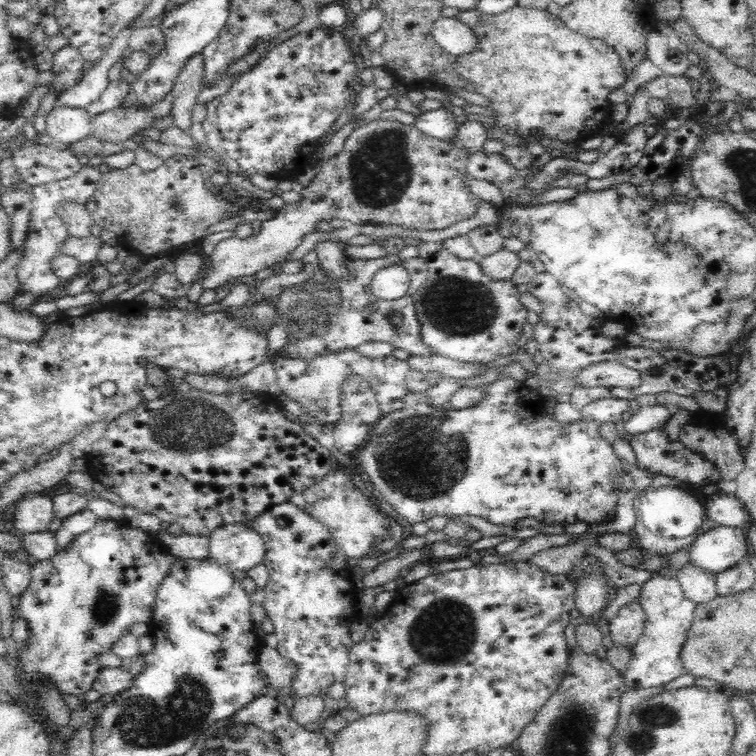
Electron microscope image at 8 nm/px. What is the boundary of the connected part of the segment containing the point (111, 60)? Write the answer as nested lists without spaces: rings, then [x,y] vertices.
[[[134,19],[116,35],[111,45],[106,48],[104,56],[93,63],[92,68],[76,84],[57,97],[54,107],[85,108],[99,99],[111,81],[110,68],[118,62],[123,51],[129,46],[129,38],[133,31],[132,24]]]

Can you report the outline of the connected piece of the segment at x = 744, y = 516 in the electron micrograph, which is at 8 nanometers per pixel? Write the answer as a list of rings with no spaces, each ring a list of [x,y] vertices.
[[[720,491],[708,497],[706,516],[715,526],[746,527],[749,523],[747,511],[735,495]]]

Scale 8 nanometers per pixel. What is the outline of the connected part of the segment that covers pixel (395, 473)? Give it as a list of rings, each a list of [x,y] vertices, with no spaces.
[[[510,377],[496,379],[491,385],[482,387],[484,389],[484,398],[474,404],[468,406],[463,410],[445,410],[442,406],[432,405],[428,401],[428,393],[424,392],[410,392],[403,398],[402,403],[398,405],[398,409],[384,415],[381,419],[374,422],[370,427],[369,434],[364,441],[364,444],[355,452],[357,462],[360,463],[362,472],[370,478],[372,482],[371,488],[374,492],[379,494],[402,518],[406,518],[408,522],[415,523],[426,521],[432,516],[462,516],[464,514],[471,514],[472,516],[480,516],[486,518],[492,524],[502,524],[504,526],[511,526],[515,528],[518,519],[536,518],[540,522],[547,522],[552,524],[572,524],[574,522],[582,521],[589,524],[601,522],[606,520],[607,514],[615,511],[617,507],[617,500],[619,497],[618,489],[612,486],[610,477],[616,472],[620,474],[625,471],[624,463],[616,455],[612,443],[604,440],[600,436],[600,423],[592,420],[578,420],[574,424],[561,424],[554,414],[547,412],[546,397],[540,395],[532,383],[524,381],[516,381]]]

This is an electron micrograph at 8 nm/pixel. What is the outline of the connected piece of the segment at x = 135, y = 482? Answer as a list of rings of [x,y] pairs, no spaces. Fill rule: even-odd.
[[[183,388],[170,394],[161,394],[158,398],[150,401],[143,401],[135,410],[123,413],[119,418],[112,420],[107,425],[107,430],[96,444],[92,445],[92,456],[84,456],[85,471],[96,483],[101,483],[107,489],[118,494],[125,503],[125,506],[133,506],[144,514],[155,516],[160,522],[180,524],[186,534],[194,536],[209,537],[215,528],[225,524],[244,524],[248,520],[254,520],[266,509],[274,505],[282,504],[290,500],[294,493],[299,493],[320,482],[328,473],[334,470],[336,461],[330,450],[322,446],[315,438],[303,431],[302,424],[288,420],[282,413],[283,408],[276,400],[276,396],[267,396],[246,392],[230,392],[227,394],[212,394],[203,390]]]

